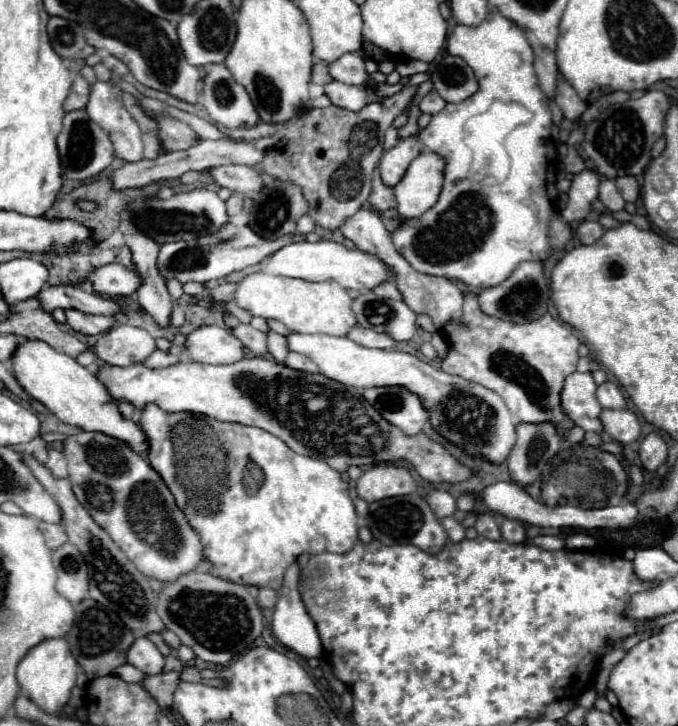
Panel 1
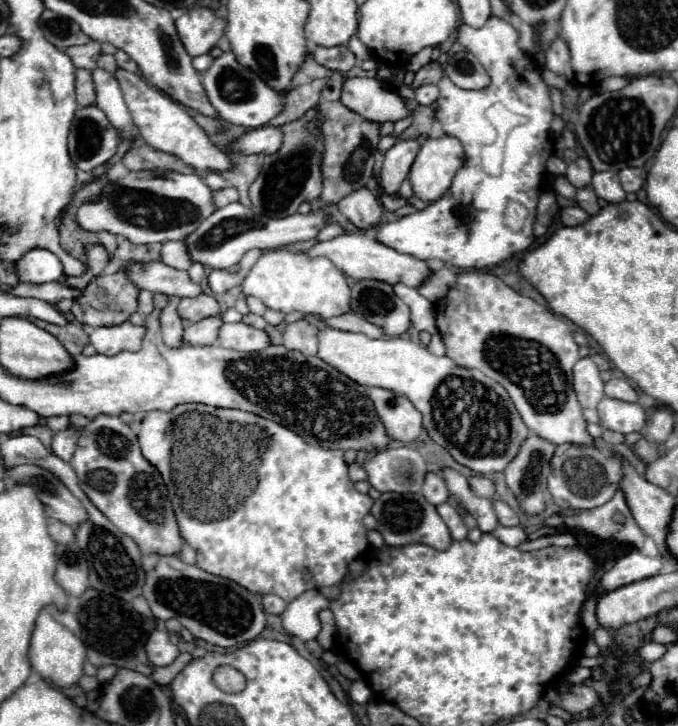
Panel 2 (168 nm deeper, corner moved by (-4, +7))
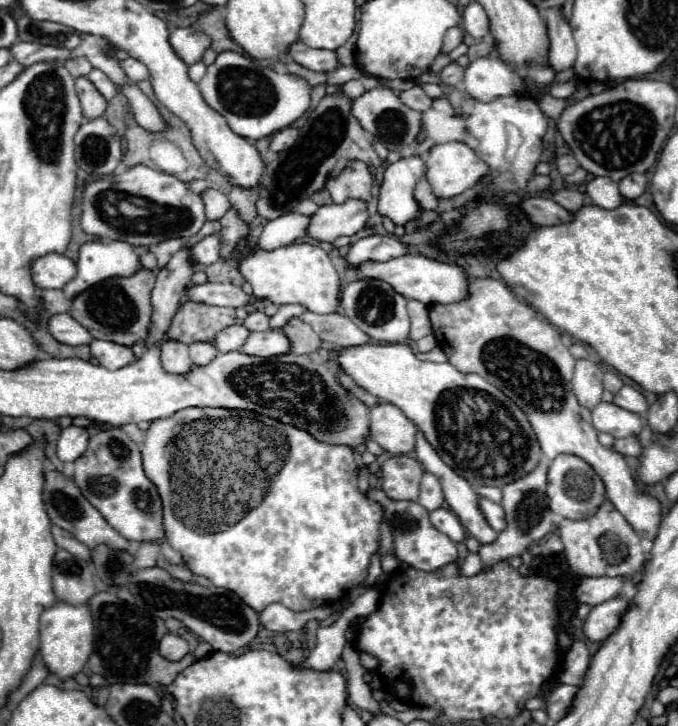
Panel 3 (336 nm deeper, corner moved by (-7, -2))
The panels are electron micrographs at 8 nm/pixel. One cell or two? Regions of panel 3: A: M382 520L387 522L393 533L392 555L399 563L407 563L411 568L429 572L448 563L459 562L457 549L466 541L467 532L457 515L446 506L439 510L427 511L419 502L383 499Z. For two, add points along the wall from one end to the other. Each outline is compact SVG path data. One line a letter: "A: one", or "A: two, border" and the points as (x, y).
A: two, border (429, 511), (430, 522), (459, 545)

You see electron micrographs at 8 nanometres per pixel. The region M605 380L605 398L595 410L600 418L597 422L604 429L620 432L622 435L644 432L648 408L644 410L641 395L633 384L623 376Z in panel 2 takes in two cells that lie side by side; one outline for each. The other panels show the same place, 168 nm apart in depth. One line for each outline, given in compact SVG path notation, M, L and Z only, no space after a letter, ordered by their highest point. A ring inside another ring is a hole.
M623 376L605 380L605 397L615 398L623 402L640 402L641 395L637 393L633 384Z
M605 397L600 400L595 410L600 418L597 422L604 429L620 432L622 435L644 432L648 408L640 406L642 402L623 402L621 400Z

